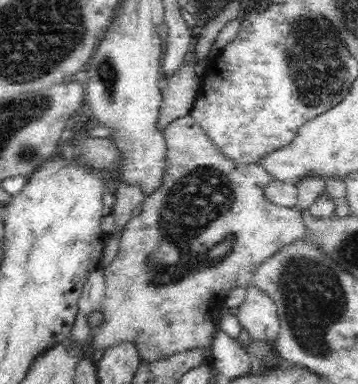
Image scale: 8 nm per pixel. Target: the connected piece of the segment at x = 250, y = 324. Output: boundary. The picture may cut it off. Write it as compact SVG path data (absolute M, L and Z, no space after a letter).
M249 285L238 309L239 324L254 340L276 340L280 332L278 311L270 297Z

